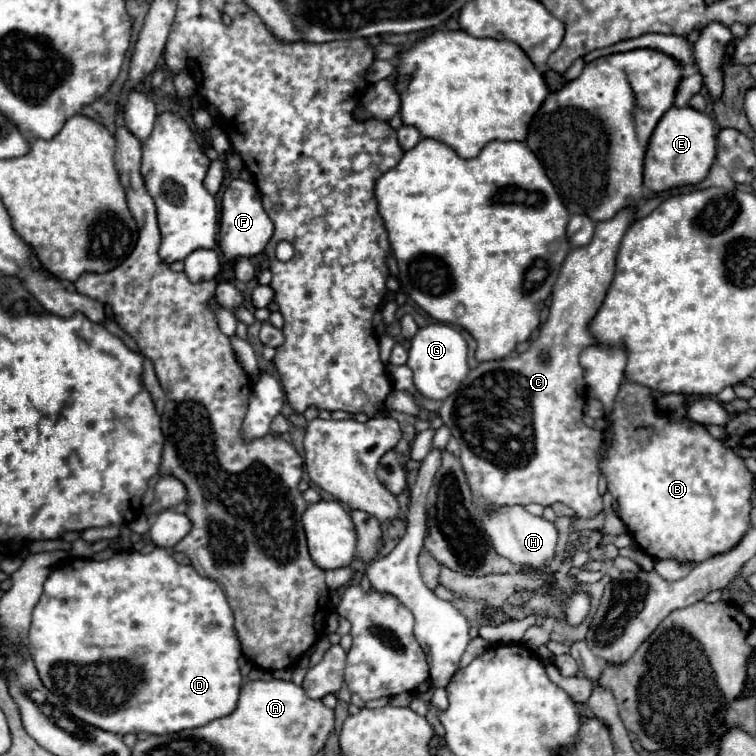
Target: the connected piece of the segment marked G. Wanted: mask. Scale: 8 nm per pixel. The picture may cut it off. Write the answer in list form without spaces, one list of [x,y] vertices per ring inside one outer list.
[[[433,322],[425,328],[419,328],[415,338],[411,340],[409,348],[409,360],[407,366],[413,370],[413,380],[415,388],[431,400],[445,400],[459,388],[459,384],[465,380],[469,374],[469,364],[467,364],[467,342],[465,338],[449,324]]]

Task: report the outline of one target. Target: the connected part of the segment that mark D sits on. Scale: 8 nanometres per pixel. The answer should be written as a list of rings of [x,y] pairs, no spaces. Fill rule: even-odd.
[[[155,548],[151,554],[141,554],[137,550],[121,550],[115,552],[109,560],[97,562],[97,560],[71,560],[65,566],[51,572],[43,586],[43,594],[39,604],[33,610],[31,628],[27,634],[27,646],[29,654],[35,662],[35,668],[45,684],[47,690],[51,690],[65,708],[79,720],[113,732],[113,734],[167,734],[167,732],[181,732],[189,728],[203,726],[211,720],[217,720],[219,716],[229,716],[235,710],[235,704],[239,700],[239,688],[243,686],[241,670],[239,670],[239,656],[241,656],[241,640],[235,632],[235,616],[231,612],[231,606],[219,588],[215,580],[209,580],[205,576],[199,576],[193,566],[177,564],[171,554],[165,548]]]

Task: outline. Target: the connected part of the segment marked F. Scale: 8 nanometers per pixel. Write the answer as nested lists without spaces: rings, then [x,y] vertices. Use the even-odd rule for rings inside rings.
[[[235,178],[223,194],[221,200],[221,226],[219,226],[219,246],[225,260],[233,264],[237,258],[251,258],[265,250],[269,238],[273,236],[273,222],[261,206],[261,196],[253,182]]]

